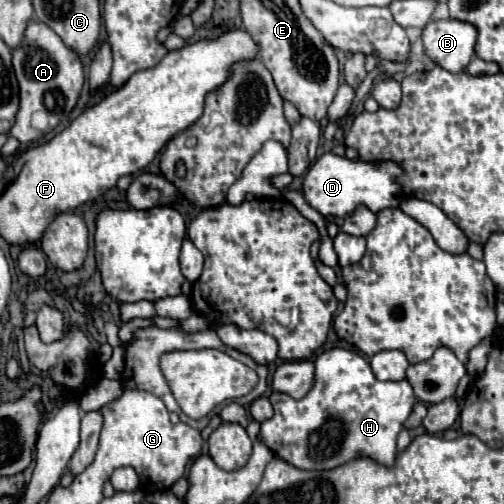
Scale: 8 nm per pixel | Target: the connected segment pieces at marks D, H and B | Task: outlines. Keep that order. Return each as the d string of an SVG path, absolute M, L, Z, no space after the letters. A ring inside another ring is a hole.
M332 152L322 154L304 176L304 196L312 208L324 216L348 218L358 206L366 206L370 212L378 214L384 208L398 206L402 196L402 186L398 178L404 168L392 160L348 160L346 156L336 156Z
M332 348L322 352L316 360L316 382L312 390L302 398L294 400L288 394L272 392L270 402L274 406L274 416L262 422L258 440L264 442L278 458L300 468L300 470L332 470L356 458L372 458L382 466L392 466L396 458L396 436L402 430L402 424L412 412L416 396L412 386L406 380L400 382L382 382L374 376L366 358L354 350Z
M434 20L422 30L426 56L448 72L462 72L474 58L476 28L460 20Z

